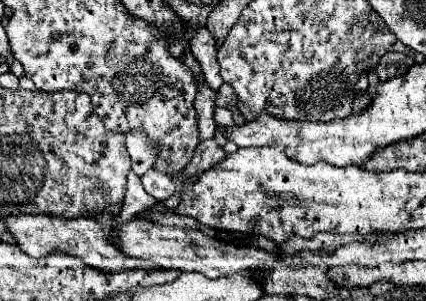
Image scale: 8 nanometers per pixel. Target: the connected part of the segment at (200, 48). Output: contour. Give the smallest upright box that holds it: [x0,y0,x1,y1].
[191,28,223,92]

